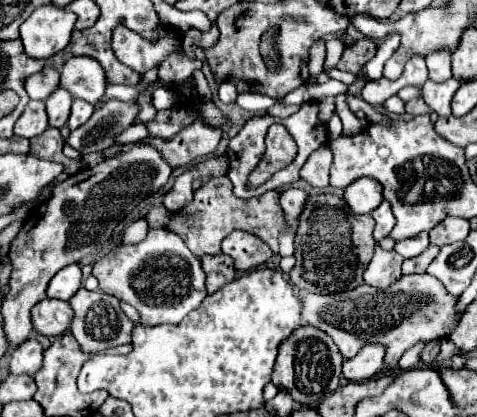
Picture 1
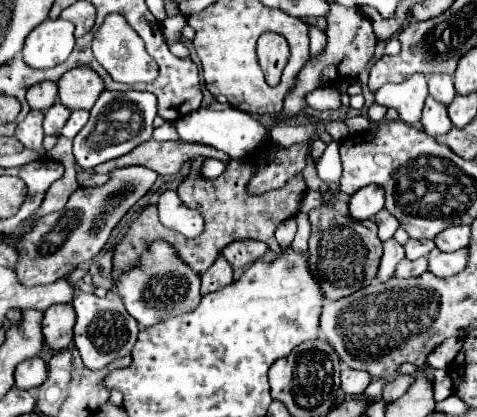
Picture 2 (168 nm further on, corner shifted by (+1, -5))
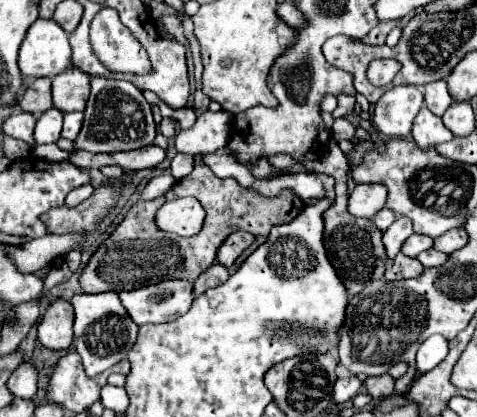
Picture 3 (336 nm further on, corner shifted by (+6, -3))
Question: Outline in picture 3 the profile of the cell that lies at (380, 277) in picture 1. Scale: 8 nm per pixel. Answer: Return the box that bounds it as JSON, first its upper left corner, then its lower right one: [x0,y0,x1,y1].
[382,218,414,260]

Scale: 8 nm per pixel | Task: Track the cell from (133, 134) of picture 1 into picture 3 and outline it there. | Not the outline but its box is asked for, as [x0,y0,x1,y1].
[171,153,193,181]

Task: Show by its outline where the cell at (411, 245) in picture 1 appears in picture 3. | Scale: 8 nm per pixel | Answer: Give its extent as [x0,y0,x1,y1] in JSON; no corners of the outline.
[402,234,434,256]

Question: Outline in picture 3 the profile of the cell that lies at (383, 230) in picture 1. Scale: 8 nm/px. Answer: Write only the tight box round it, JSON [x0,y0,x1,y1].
[372,208,394,232]

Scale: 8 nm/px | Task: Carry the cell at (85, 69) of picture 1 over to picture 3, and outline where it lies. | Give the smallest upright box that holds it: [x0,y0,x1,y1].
[52,68,90,114]

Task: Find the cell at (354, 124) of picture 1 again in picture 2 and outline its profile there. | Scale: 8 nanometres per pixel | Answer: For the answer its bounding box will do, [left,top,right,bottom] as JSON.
[309,24,325,56]

